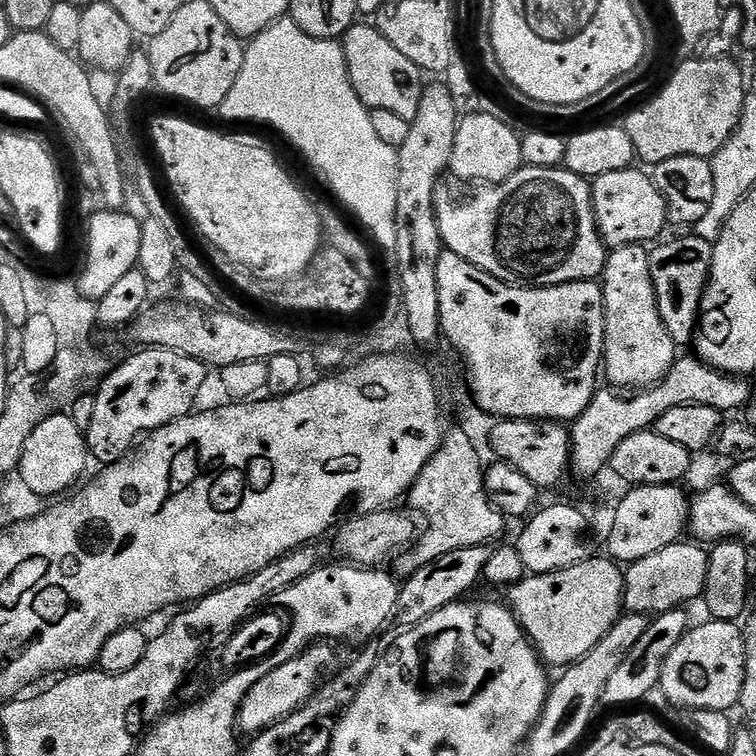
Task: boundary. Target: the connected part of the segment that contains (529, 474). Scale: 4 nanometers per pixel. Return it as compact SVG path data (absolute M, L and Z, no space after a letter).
M500 420L497 425L488 436L496 460L505 460L514 466L514 470L526 474L526 478L541 490L556 488L563 482L564 472L566 476L570 468L572 450L569 429L563 423L555 420Z

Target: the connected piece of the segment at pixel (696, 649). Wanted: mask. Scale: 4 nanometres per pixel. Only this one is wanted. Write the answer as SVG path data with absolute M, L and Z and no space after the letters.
M712 620L708 624L698 627L689 627L684 636L670 650L666 662L662 666L659 695L664 695L672 704L677 704L677 709L687 710L714 709L716 711L731 711L732 706L739 705L742 686L745 685L745 644L743 629L735 621Z

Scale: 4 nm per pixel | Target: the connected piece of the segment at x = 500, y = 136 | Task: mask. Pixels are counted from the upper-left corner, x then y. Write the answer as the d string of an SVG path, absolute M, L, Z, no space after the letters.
M491 111L464 116L457 123L454 154L448 163L451 175L460 180L484 180L485 185L501 184L522 167L520 136L508 124L503 124Z

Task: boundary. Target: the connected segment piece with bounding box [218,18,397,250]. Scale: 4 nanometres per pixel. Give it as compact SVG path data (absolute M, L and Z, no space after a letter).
M285 18L277 20L276 23L270 25L266 30L262 30L262 34L253 36L247 41L244 50L244 61L242 62L242 70L238 74L238 78L234 82L234 86L230 90L230 94L226 94L226 98L220 103L218 115L224 120L253 120L256 124L269 124L272 128L277 128L318 171L324 175L326 183L332 187L332 192L372 231L372 236L388 250L396 247L396 153L397 149L386 146L386 142L378 139L378 134L374 131L374 125L370 122L370 110L358 98L358 94L354 90L354 86L348 77L348 67L346 66L346 58L344 57L344 46L340 40L323 40L322 38L314 38L310 34L306 34L302 29L291 20Z

